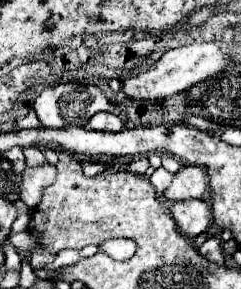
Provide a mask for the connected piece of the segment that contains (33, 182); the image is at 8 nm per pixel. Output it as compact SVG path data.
M44 166L44 168L26 168L24 180L20 186L20 198L26 206L36 208L42 198L42 190L50 186L56 180L56 168L54 166Z

